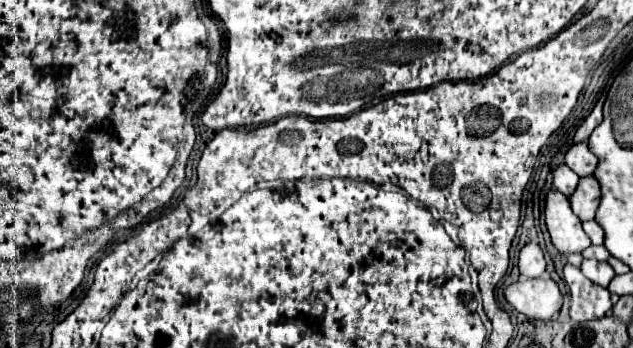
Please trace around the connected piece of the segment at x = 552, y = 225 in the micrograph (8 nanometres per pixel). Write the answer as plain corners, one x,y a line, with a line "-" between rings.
551,187
545,197
545,223
553,245
565,255
581,253
591,245
579,217
571,211
569,197
555,187

